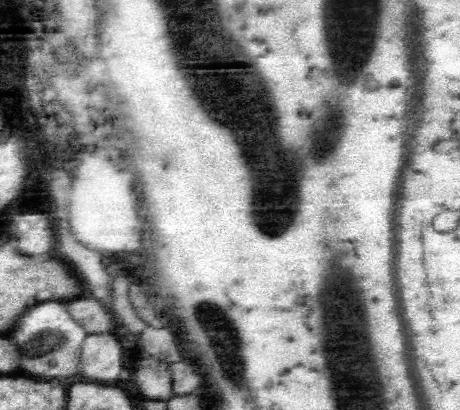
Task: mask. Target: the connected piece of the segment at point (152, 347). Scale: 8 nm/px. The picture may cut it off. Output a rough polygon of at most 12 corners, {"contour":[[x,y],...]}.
{"contour":[[148,325],[138,347],[162,363],[181,360],[172,332]]}

